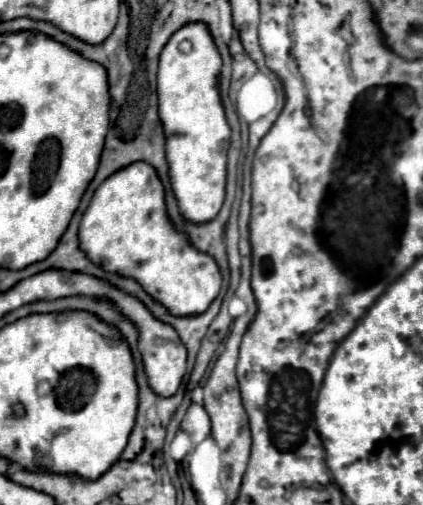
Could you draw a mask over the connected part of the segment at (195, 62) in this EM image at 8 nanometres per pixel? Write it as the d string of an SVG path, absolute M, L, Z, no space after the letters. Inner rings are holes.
M189 23L187 27L181 27L161 51L159 73L157 73L157 95L159 95L159 119L163 123L163 133L165 133L165 157L169 165L169 181L181 217L197 225L215 219L225 199L227 141L231 129L227 125L225 111L221 105L219 71L221 71L221 55L211 35L207 35L207 27L203 27L203 23ZM185 41L191 43L191 49L187 53L179 49L179 45Z

